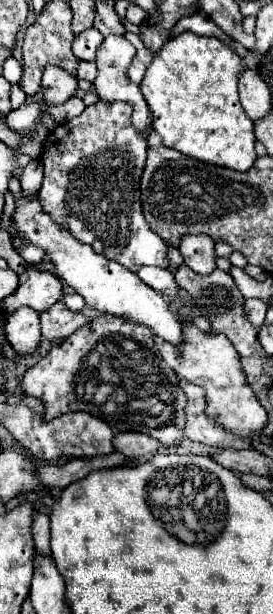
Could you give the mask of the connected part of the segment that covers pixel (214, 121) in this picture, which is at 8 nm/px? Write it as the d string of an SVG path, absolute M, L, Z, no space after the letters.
M181 32L177 38L165 42L163 50L153 58L147 74L141 82L143 96L153 112L153 130L159 132L163 144L209 164L219 164L237 172L247 172L257 154L255 154L255 134L253 122L243 112L237 94L239 74L245 70L237 52L215 36L197 36L193 32Z

